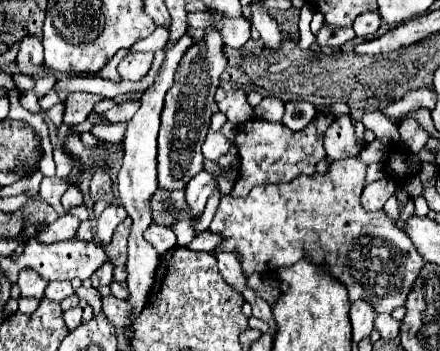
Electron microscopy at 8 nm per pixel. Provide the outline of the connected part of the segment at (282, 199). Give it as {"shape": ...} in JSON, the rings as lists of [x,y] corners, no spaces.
{"shape":[[[350,157],[344,161],[332,161],[326,175],[300,175],[290,183],[258,185],[250,191],[248,197],[242,199],[222,195],[216,215],[208,227],[210,233],[222,237],[222,243],[214,251],[234,253],[246,277],[250,277],[252,273],[264,273],[264,267],[268,267],[270,271],[278,271],[280,267],[290,267],[296,261],[310,257],[314,265],[326,263],[328,273],[348,289],[350,303],[366,299],[376,313],[392,313],[396,307],[402,307],[406,303],[406,295],[410,293],[410,287],[414,287],[414,279],[418,277],[424,259],[416,251],[410,237],[400,231],[384,215],[384,211],[368,213],[362,209],[360,193],[364,187],[364,175],[366,165],[356,157]]]}

